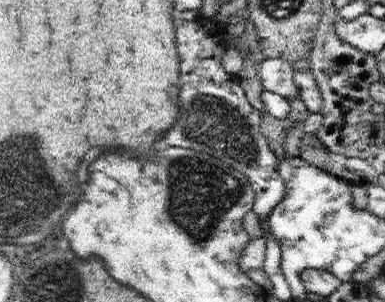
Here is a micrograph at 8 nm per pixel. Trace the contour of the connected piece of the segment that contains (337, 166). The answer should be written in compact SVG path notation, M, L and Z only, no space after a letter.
M315 132L304 133L299 149L299 157L306 163L319 167L332 175L339 175L339 177L347 179L349 183L356 181L356 179L350 179L350 159L348 156L330 151L317 138Z

